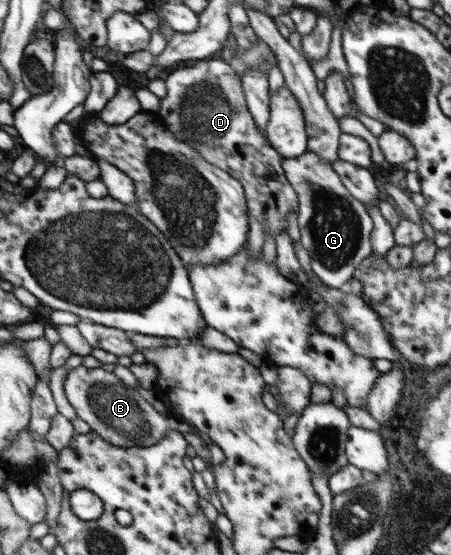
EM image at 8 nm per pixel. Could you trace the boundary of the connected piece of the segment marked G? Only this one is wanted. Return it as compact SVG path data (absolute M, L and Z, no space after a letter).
M305 152L305 155L296 158L284 158L284 173L286 180L297 193L297 227L299 230L299 242L306 250L312 272L319 278L322 284L328 288L346 288L357 266L371 254L370 233L373 228L371 218L365 205L356 200L341 183L340 176L330 162L319 154Z

